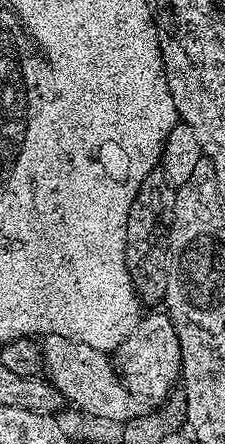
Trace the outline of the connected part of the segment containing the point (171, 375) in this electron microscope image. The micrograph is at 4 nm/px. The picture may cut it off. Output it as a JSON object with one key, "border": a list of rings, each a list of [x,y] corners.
{"border":[[[164,311],[149,313],[152,314],[145,314],[132,335],[115,350],[114,362],[126,388],[134,396],[141,400],[154,401],[152,403],[160,403],[171,394],[173,385],[181,378],[182,347],[169,314]]]}

